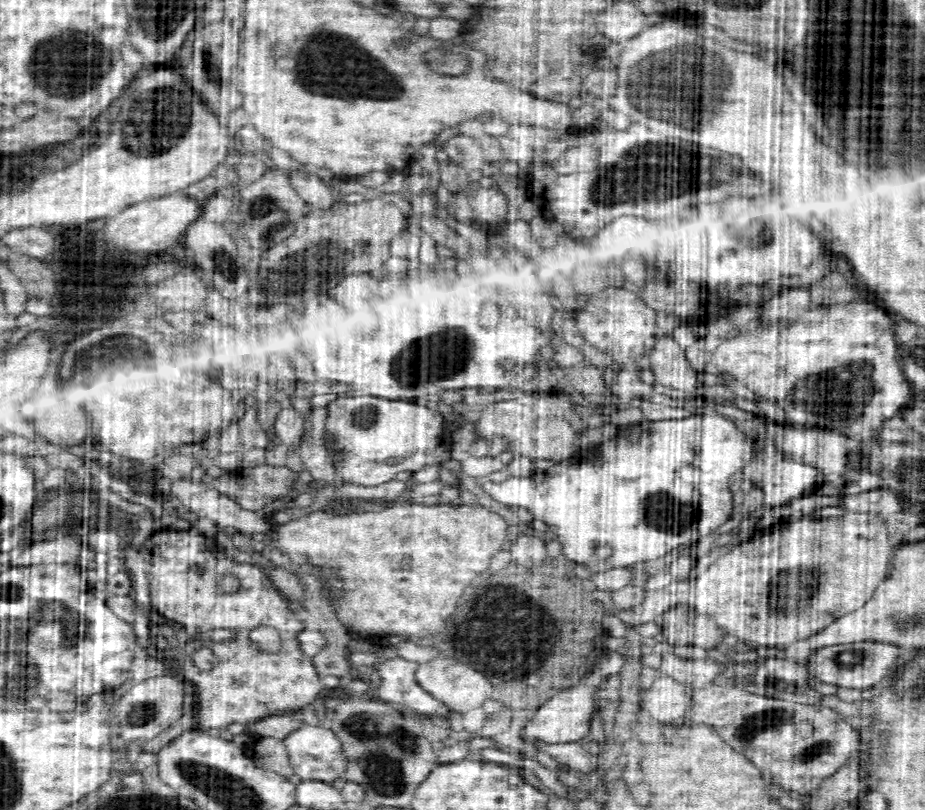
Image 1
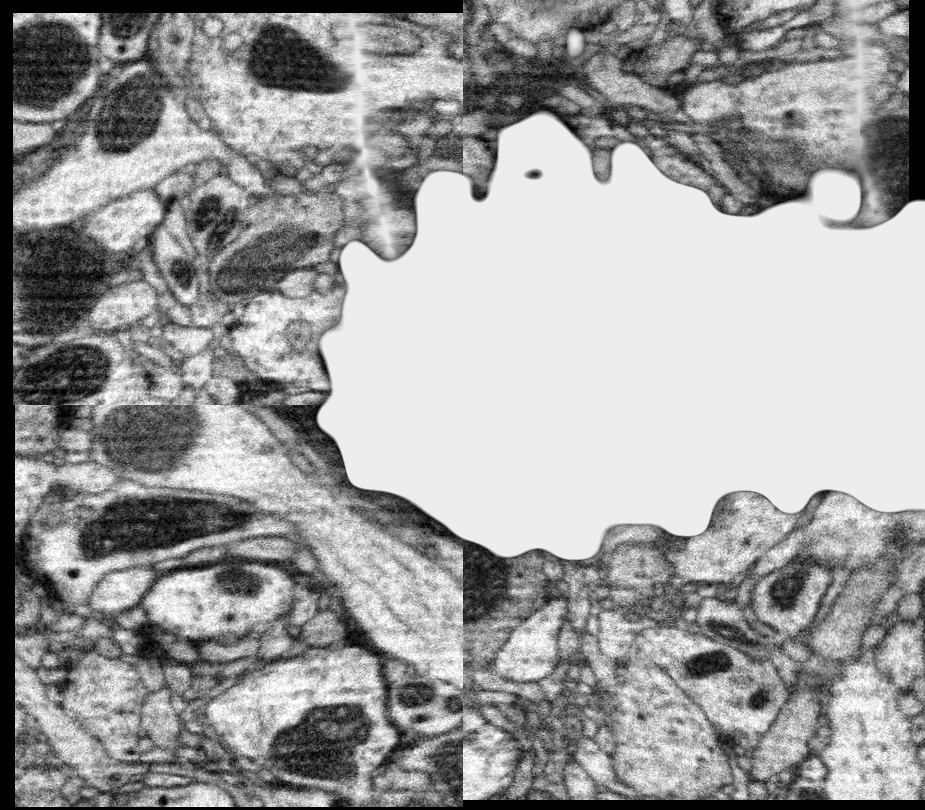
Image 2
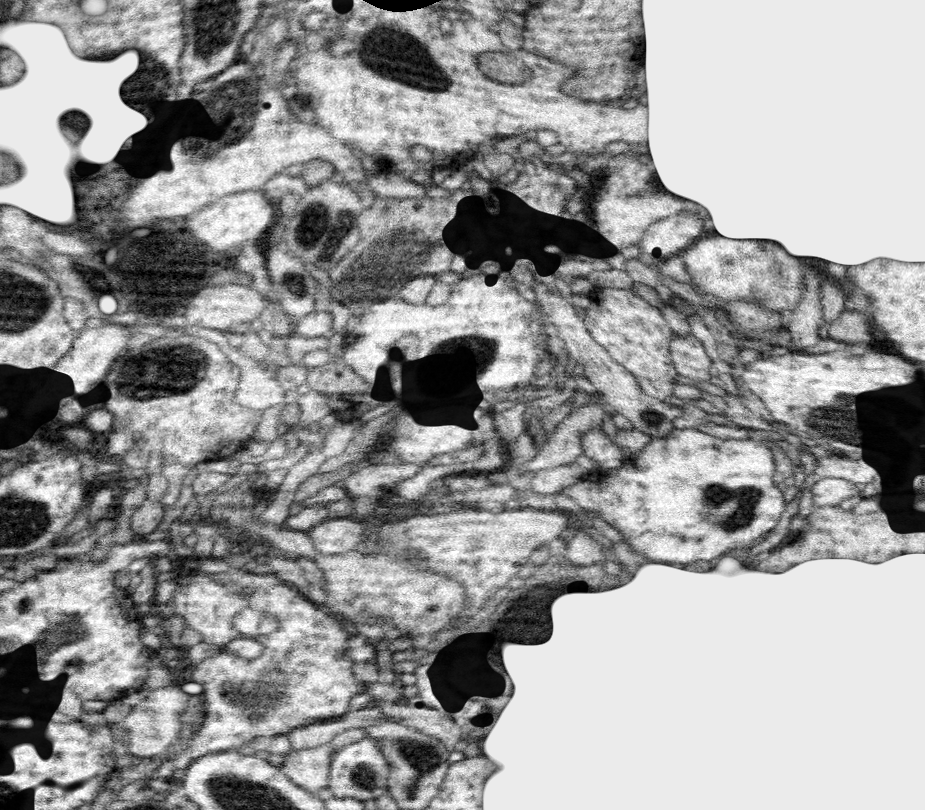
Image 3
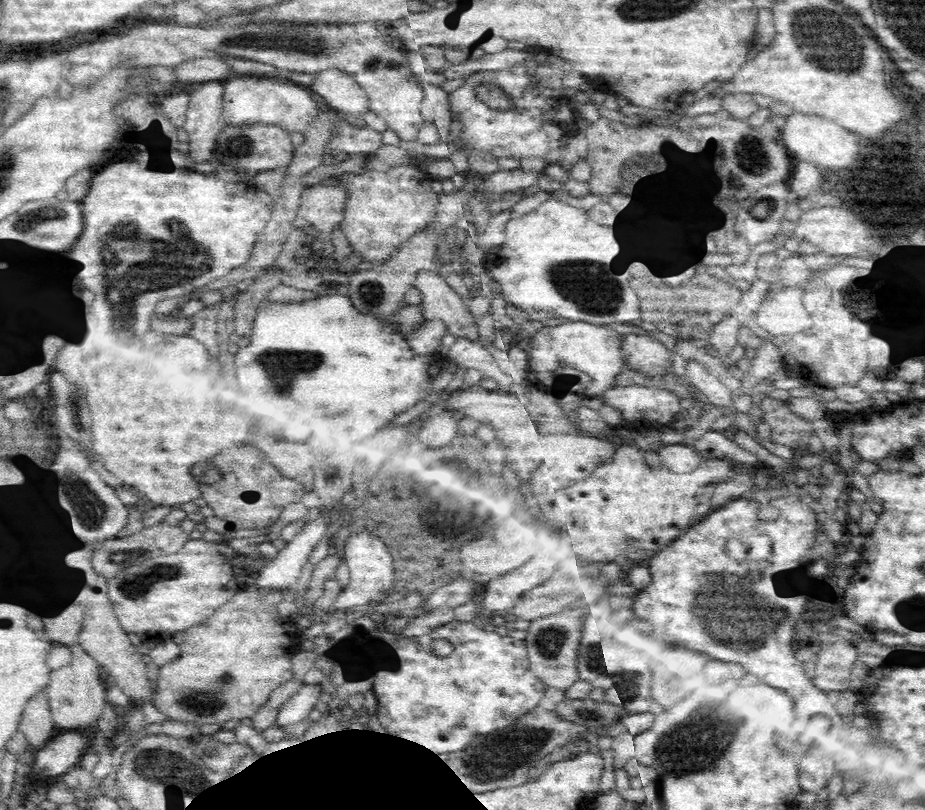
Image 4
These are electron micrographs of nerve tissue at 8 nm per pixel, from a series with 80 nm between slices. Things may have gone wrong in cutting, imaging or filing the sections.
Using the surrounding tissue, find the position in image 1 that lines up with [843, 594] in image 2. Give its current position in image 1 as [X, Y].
[917, 662]

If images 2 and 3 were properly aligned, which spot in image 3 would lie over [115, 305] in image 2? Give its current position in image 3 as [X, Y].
[218, 306]

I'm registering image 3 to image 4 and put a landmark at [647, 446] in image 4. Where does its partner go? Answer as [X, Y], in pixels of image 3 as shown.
[370, 522]

